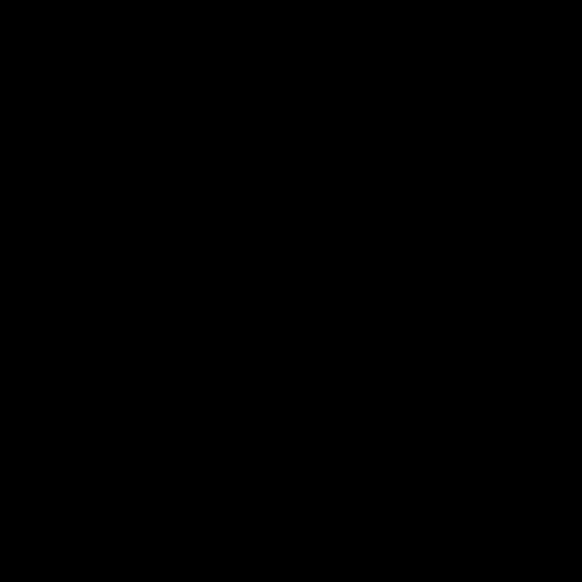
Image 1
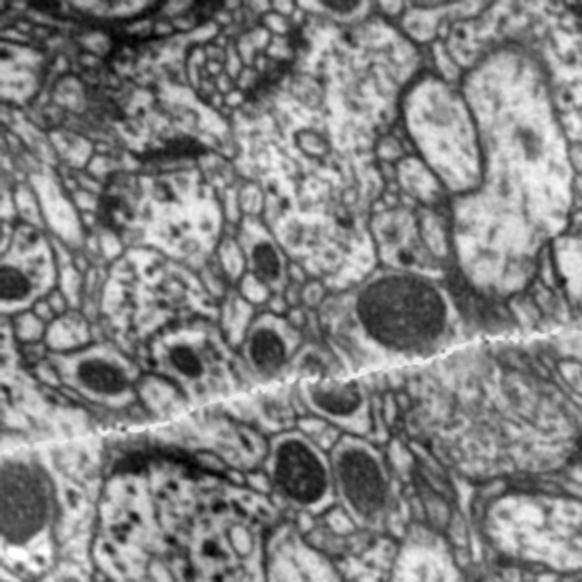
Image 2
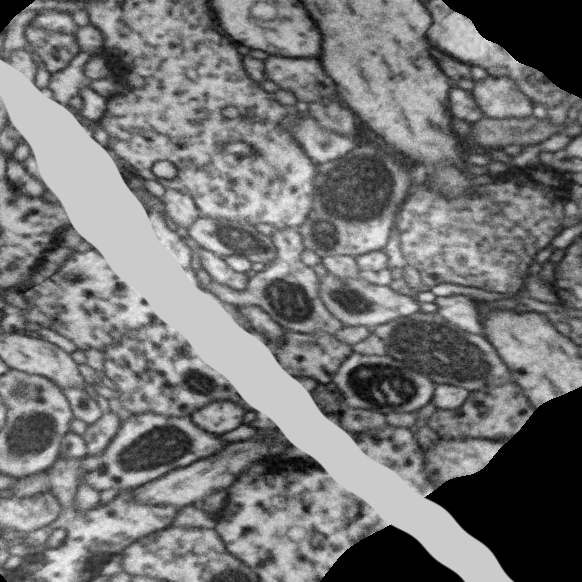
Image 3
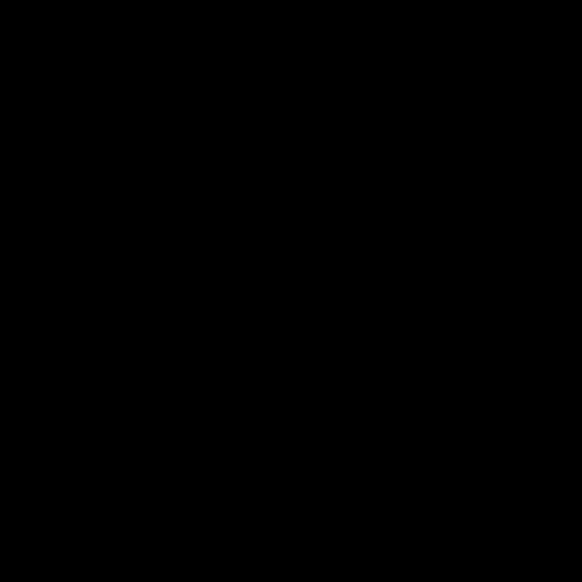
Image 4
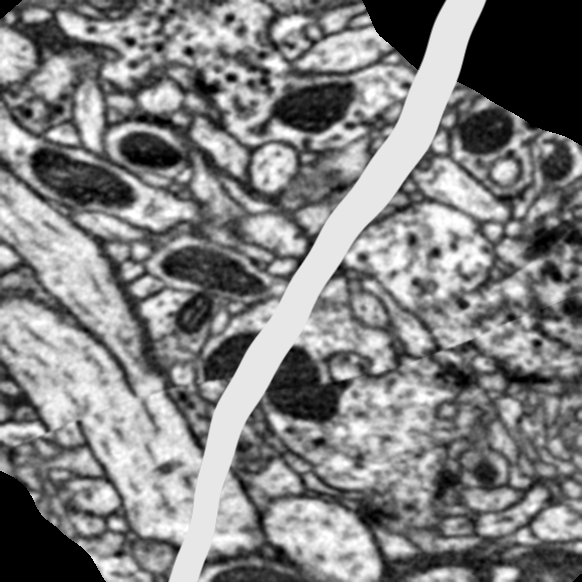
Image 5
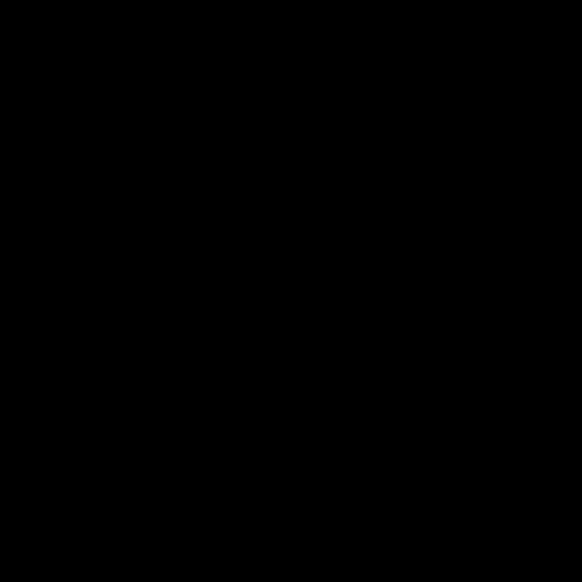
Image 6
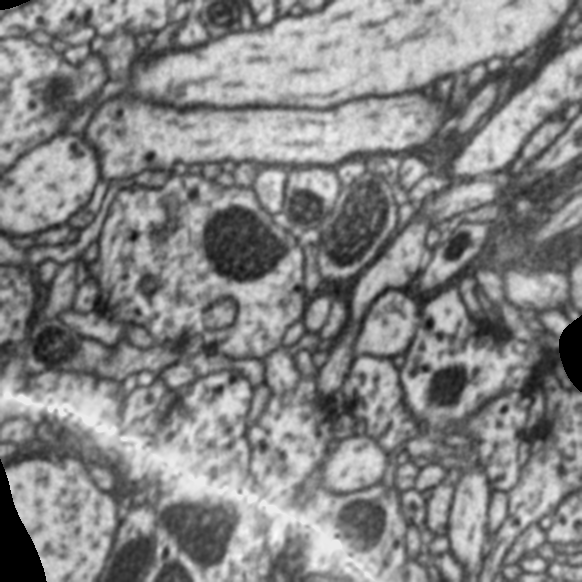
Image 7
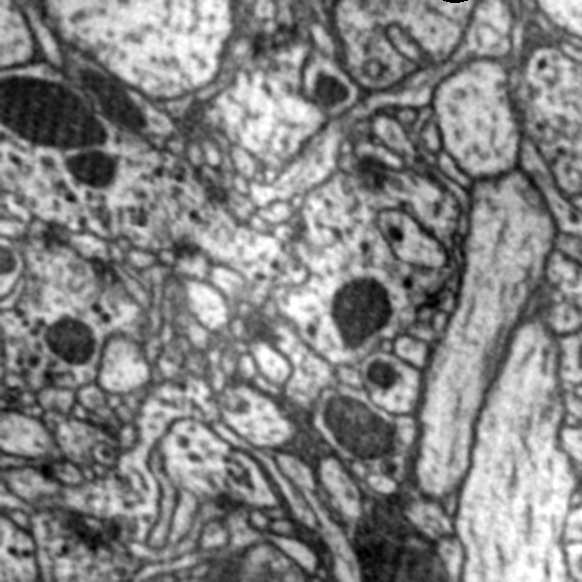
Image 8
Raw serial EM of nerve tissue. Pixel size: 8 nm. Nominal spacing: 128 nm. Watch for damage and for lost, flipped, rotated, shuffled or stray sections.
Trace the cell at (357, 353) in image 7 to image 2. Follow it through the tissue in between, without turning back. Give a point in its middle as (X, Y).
(163, 400)

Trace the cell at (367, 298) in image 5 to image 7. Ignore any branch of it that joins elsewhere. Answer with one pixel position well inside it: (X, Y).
(282, 375)

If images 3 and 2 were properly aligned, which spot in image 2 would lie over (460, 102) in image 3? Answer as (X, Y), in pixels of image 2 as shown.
(536, 316)

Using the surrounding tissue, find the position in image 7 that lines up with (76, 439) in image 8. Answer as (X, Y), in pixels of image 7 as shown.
(457, 481)

